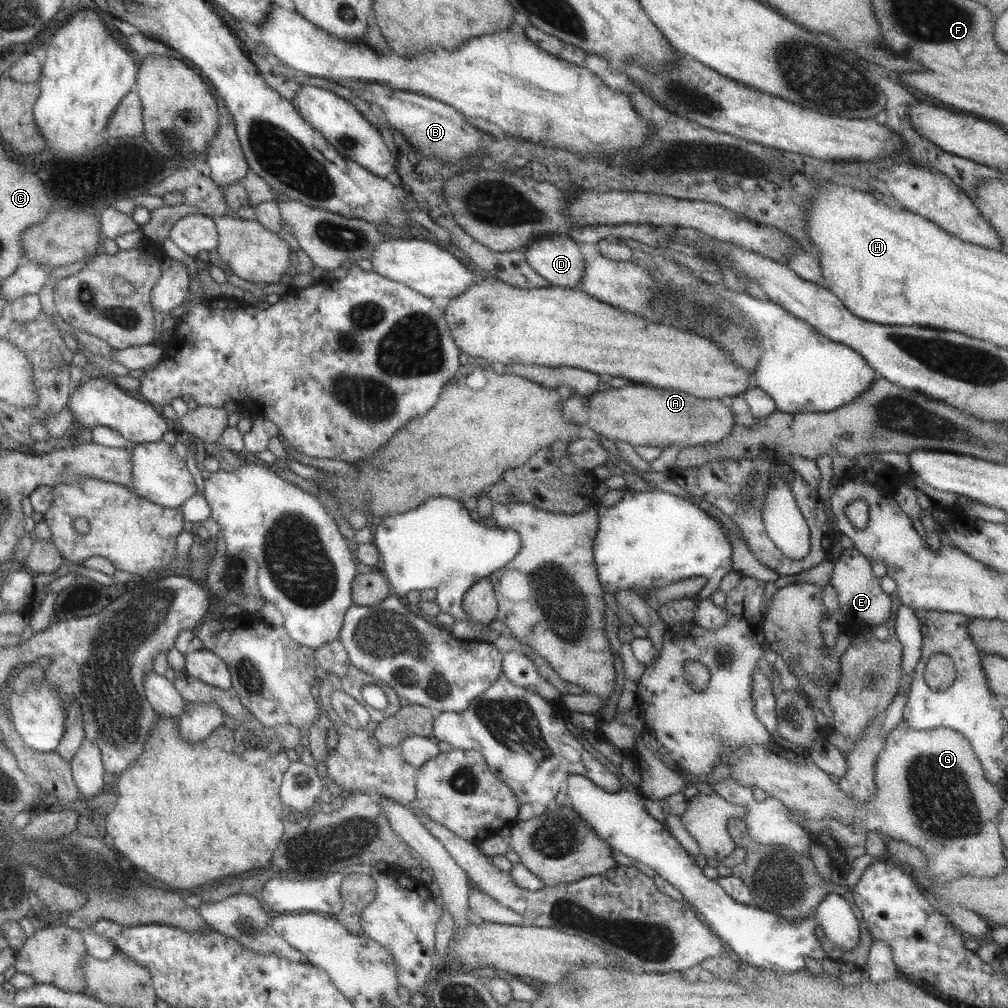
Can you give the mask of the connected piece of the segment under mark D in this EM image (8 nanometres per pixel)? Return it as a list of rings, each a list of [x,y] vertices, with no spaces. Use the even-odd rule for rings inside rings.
[[[569,234],[539,237],[524,248],[524,254],[527,264],[549,285],[573,289],[581,282],[583,257]]]

